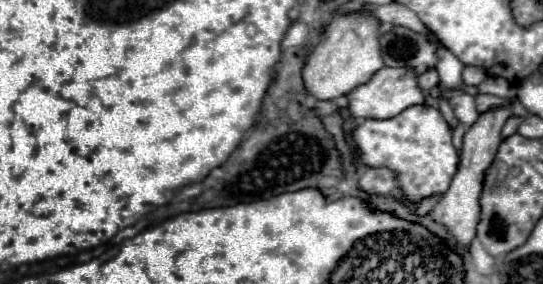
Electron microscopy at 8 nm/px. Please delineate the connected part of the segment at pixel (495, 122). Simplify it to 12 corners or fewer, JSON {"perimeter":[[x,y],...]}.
{"perimeter":[[513,102],[465,130],[459,170],[431,216],[463,246],[475,238],[483,172]]}

